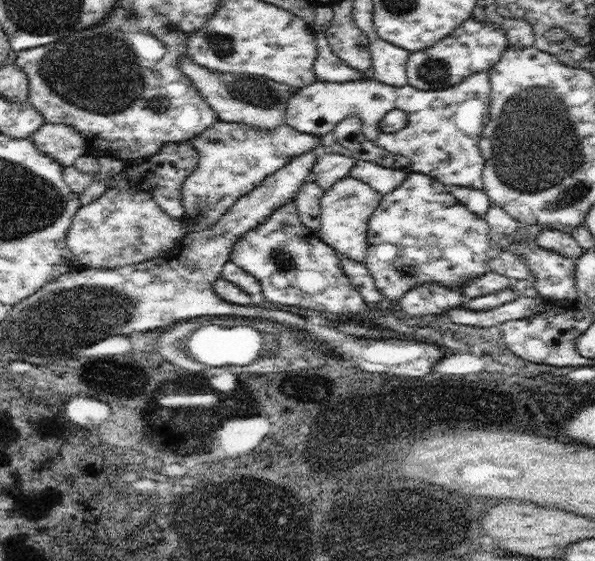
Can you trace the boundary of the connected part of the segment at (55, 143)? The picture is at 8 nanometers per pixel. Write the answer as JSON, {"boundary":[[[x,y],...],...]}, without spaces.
{"boundary":[[[45,123],[31,138],[42,153],[64,167],[74,164],[78,157],[91,150],[85,137],[69,125]]]}

